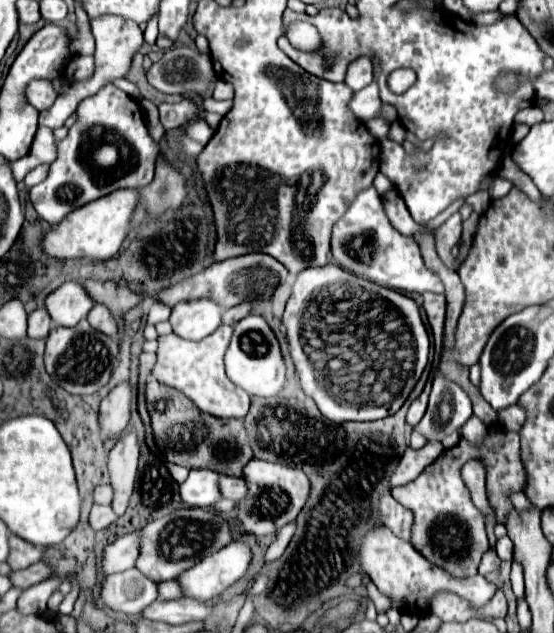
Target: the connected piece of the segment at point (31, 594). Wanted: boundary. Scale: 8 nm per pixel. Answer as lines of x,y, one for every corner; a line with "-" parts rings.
49,578
43,580
27,590
21,592
21,596
17,598
17,610
25,616
29,614
43,614
47,610
47,602
55,590
59,588
57,578

